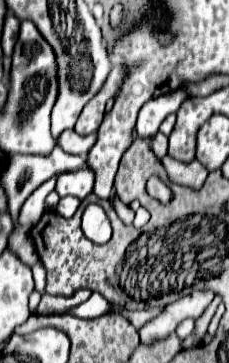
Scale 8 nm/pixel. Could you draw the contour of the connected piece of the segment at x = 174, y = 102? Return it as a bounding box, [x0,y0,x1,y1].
[136,89,188,137]

